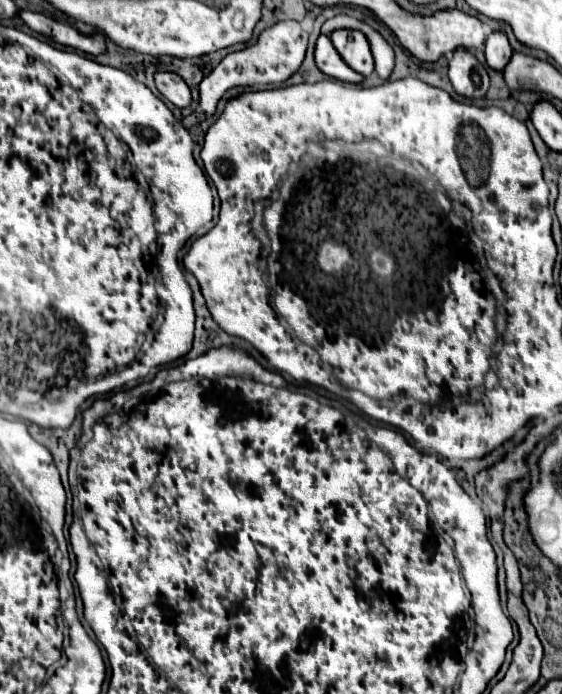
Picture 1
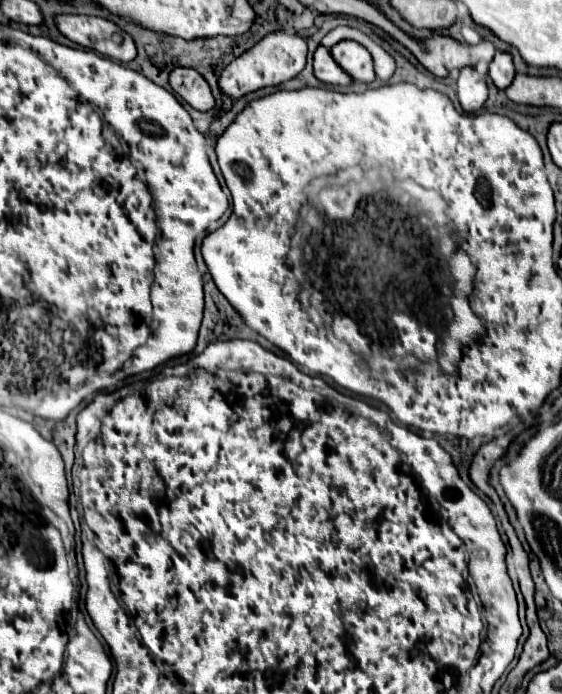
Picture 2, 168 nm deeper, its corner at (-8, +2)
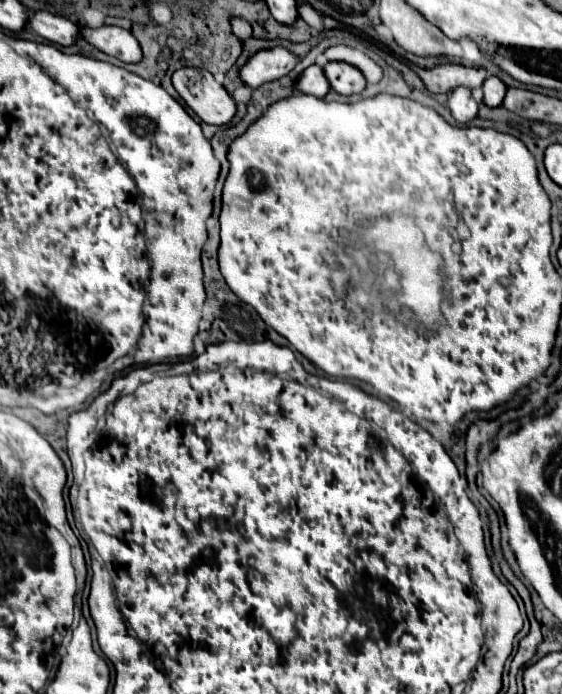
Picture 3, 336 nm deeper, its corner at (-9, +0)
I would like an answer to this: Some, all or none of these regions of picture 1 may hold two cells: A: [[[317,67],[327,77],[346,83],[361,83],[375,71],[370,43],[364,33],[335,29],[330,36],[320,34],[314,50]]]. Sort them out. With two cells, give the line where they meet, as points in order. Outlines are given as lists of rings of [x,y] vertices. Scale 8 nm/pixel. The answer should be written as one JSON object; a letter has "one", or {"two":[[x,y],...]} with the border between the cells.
{"A":{"two":[[330,36],[331,44],[339,53],[339,56],[354,70],[365,76]]}}

